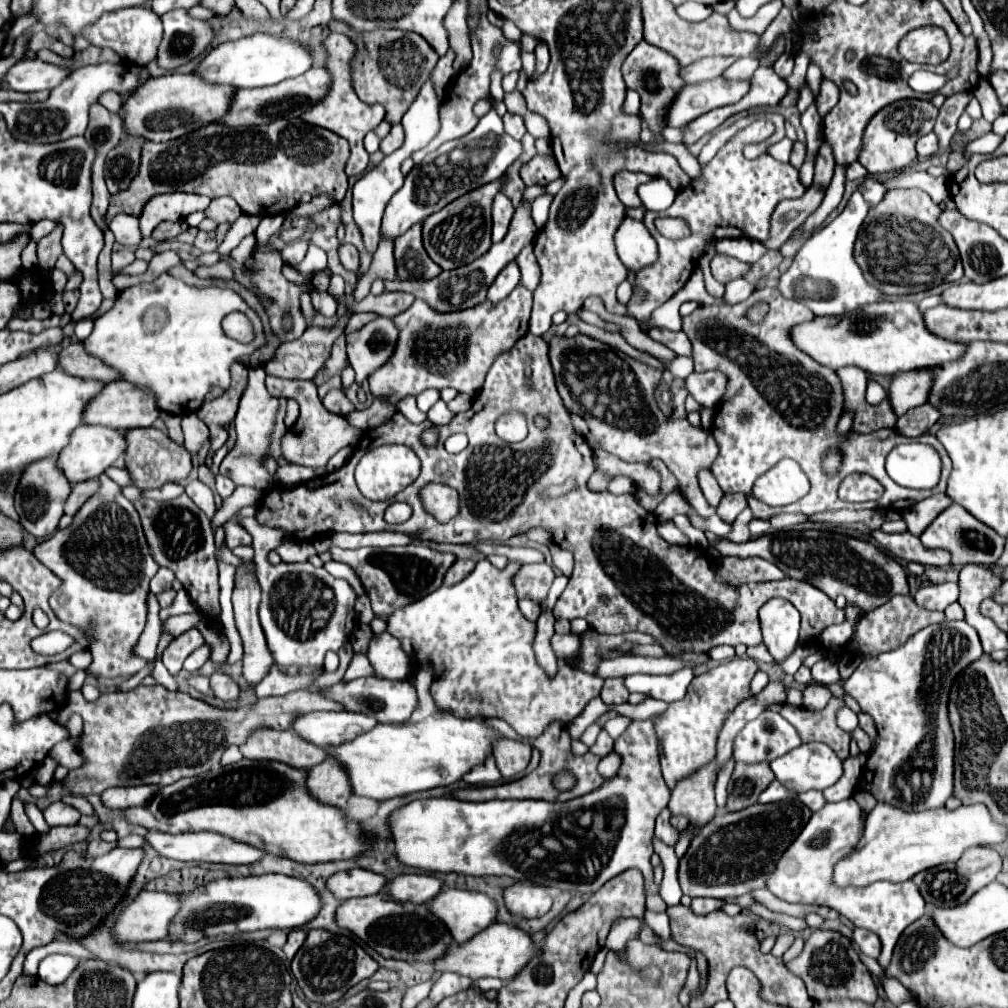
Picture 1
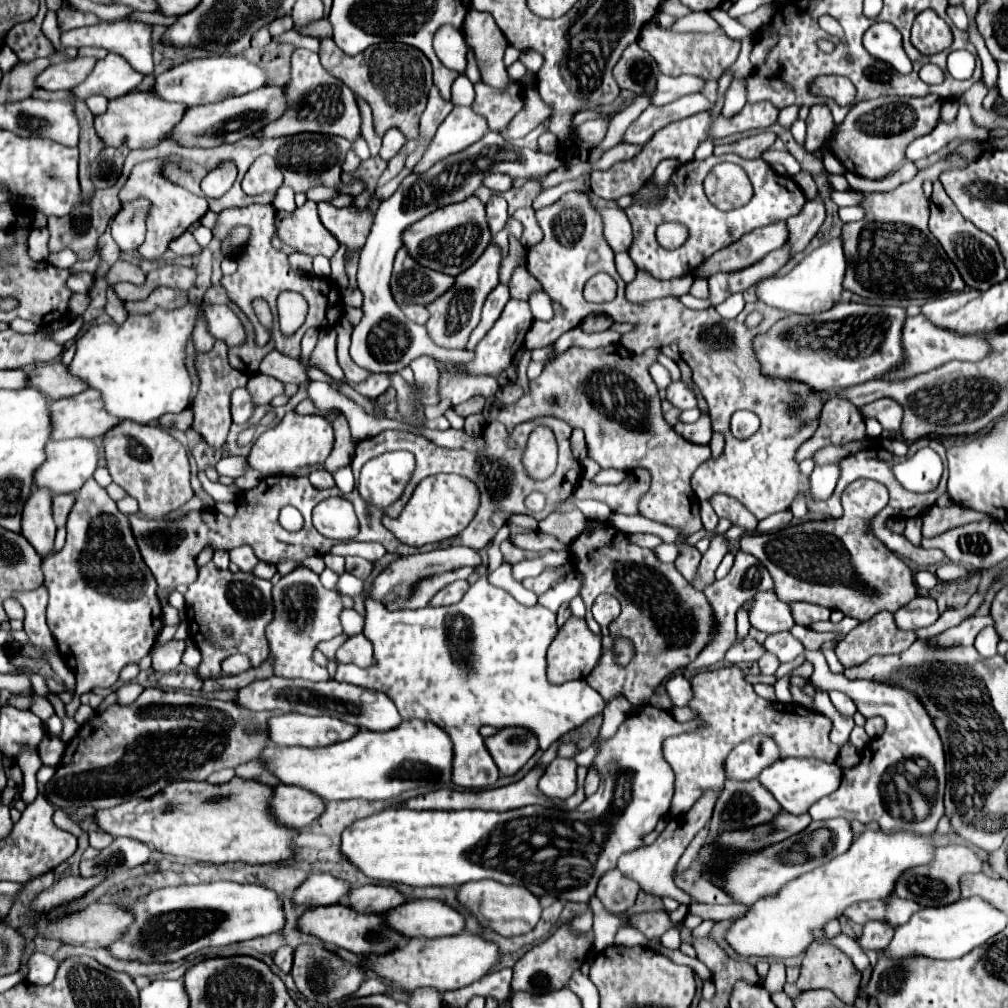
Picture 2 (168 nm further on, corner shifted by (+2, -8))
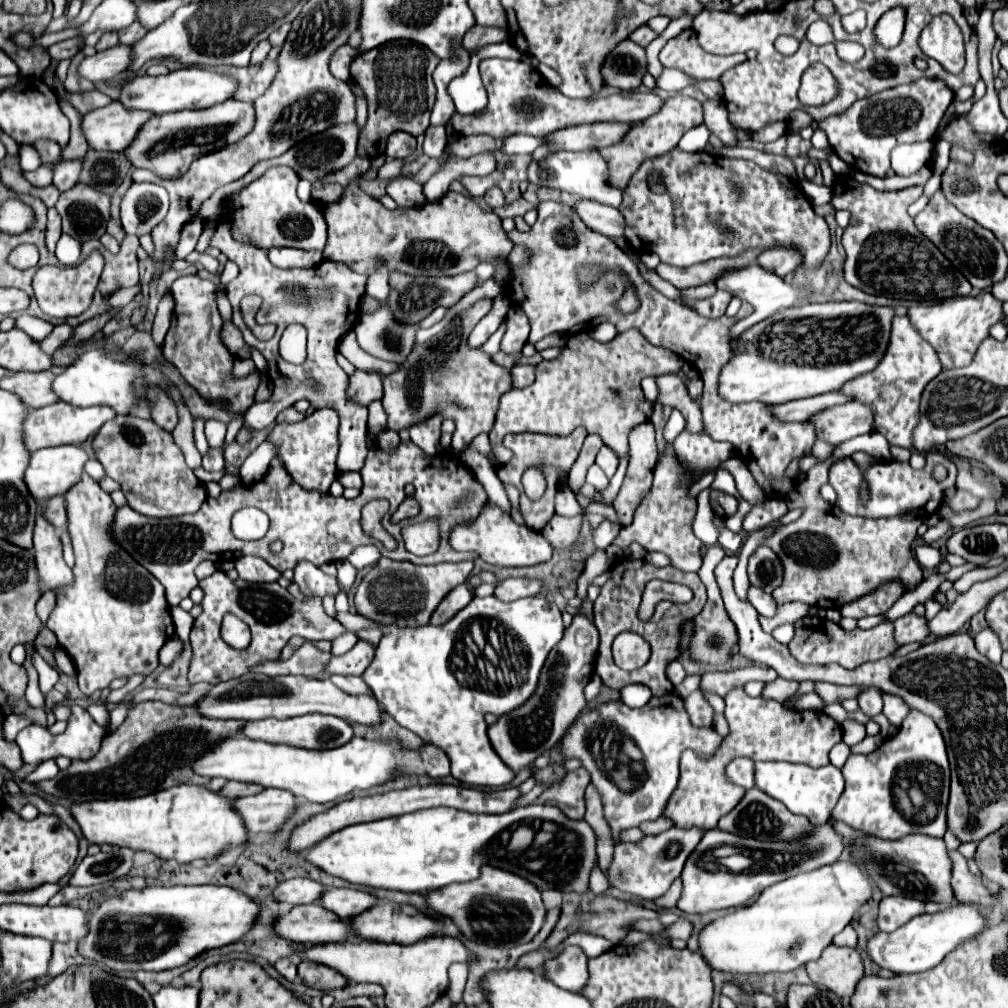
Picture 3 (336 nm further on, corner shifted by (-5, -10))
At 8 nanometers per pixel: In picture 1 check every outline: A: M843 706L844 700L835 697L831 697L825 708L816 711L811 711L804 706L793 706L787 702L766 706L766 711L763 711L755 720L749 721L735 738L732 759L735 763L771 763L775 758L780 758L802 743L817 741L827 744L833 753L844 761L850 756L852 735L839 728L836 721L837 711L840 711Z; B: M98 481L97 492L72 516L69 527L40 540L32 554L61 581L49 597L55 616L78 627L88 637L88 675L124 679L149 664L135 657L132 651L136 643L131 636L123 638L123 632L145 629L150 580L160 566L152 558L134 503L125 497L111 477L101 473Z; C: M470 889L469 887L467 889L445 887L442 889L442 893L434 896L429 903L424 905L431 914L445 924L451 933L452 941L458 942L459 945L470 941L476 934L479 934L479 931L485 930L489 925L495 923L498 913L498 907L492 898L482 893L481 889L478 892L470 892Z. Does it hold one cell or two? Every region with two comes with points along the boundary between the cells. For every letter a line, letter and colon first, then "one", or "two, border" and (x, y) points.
A: two, border (766, 710), (769, 709), (782, 715), (795, 728), (802, 742)
B: one
C: one

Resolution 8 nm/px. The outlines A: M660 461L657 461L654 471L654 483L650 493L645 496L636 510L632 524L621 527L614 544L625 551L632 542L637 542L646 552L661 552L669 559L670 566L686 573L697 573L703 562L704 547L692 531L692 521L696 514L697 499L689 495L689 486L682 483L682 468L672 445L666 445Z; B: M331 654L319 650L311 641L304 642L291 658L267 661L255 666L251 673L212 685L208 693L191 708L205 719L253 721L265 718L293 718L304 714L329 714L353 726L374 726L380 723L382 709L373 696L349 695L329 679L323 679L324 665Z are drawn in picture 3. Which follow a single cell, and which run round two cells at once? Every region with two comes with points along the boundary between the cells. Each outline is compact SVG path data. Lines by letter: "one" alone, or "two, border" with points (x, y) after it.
A: one
B: two, border (251, 673), (260, 672), (267, 675), (303, 674), (322, 679)

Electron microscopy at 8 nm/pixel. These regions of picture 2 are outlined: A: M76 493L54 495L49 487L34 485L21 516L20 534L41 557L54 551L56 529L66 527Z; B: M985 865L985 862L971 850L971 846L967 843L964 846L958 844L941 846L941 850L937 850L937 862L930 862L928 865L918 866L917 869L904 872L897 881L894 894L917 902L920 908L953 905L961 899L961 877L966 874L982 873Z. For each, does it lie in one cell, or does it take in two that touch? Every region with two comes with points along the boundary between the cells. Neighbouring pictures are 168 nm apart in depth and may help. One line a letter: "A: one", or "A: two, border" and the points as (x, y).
A: two, border (54, 495), (52, 497), (51, 509), (54, 524), (57, 527)
B: one

